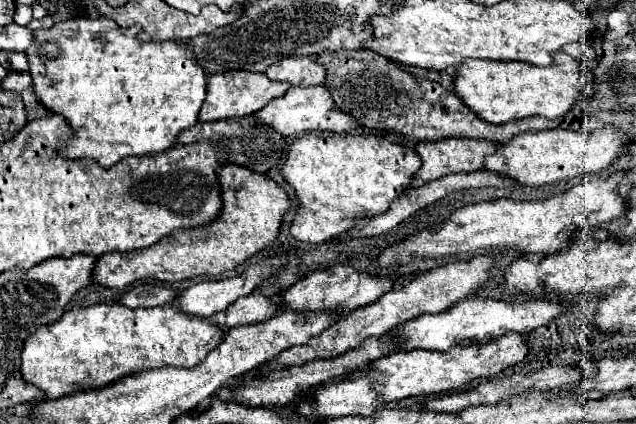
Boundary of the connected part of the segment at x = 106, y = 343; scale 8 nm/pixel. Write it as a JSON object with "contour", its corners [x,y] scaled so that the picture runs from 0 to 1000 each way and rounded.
{"contour":[[[154,715],[132,729],[107,729],[97,752],[82,767],[60,771],[41,804],[35,823],[35,894],[47,908],[57,908],[72,927],[75,941],[91,941],[129,917],[164,913],[195,884],[242,870],[242,866],[305,866],[324,847],[324,833],[333,828],[349,795],[349,776],[333,767],[321,748],[296,748],[274,724],[236,724],[236,729],[201,729],[189,715]]]}

